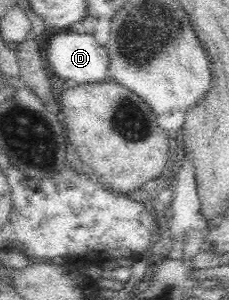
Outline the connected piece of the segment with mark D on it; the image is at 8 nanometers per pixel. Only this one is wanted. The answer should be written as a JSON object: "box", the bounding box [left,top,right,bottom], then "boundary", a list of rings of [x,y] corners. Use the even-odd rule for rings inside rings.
{"box":[47,31,109,84],"boundary":[[[54,31],[54,36],[47,42],[47,60],[55,72],[55,80],[73,80],[80,84],[105,82],[108,76],[109,57],[107,49],[99,45],[94,35],[86,32],[77,33]]]}

